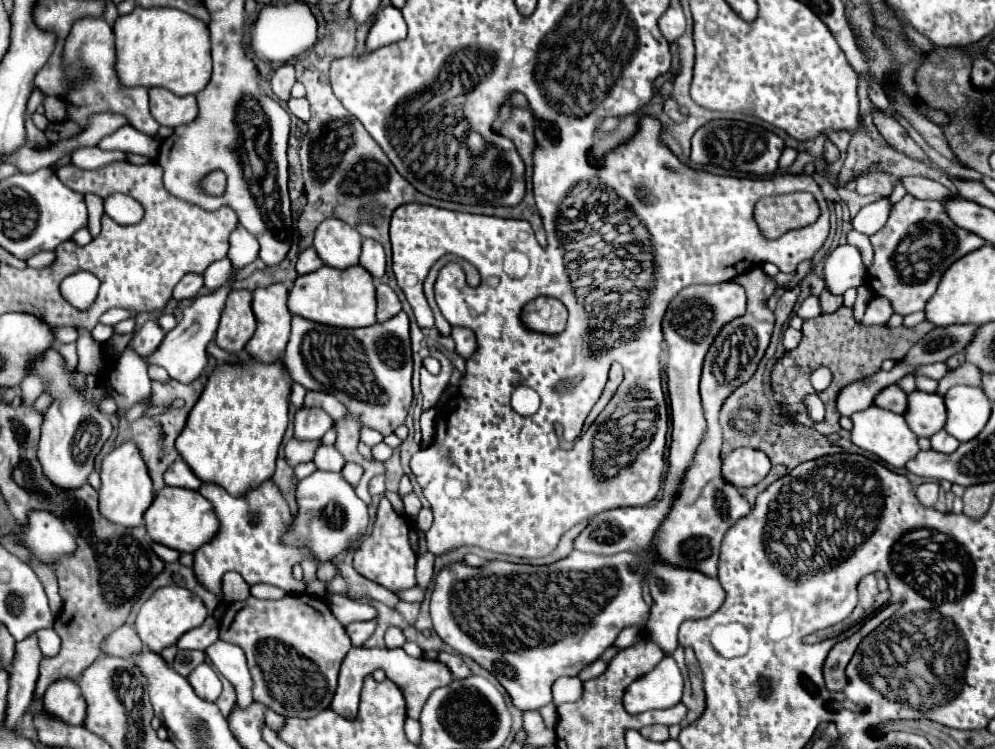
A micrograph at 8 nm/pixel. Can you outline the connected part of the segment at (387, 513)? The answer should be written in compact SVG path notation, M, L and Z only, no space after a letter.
M382 499L380 507L378 507L378 517L376 517L372 535L368 539L364 539L360 549L354 553L354 569L360 575L384 585L390 591L414 587L416 585L416 579L414 579L416 555L408 545L408 527L410 527L408 519L394 513L390 501Z

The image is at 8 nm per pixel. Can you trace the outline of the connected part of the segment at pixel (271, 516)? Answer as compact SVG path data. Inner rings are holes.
M272 481L262 483L244 497L232 497L222 487L212 483L204 483L200 493L212 503L220 523L214 539L194 553L194 573L206 589L220 593L222 575L226 571L236 571L248 585L268 583L282 587L290 595L300 595L306 591L304 582L294 579L292 575L292 567L302 561L302 551L288 549L280 543L280 535L290 525L292 513Z

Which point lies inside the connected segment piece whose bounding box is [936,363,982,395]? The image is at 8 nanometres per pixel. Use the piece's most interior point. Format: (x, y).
(966, 374)

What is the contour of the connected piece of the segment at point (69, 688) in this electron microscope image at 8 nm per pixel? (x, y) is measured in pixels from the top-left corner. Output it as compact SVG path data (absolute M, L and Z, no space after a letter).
M60 679L52 683L44 693L44 709L52 717L58 717L68 725L82 725L86 715L86 703L76 681Z

